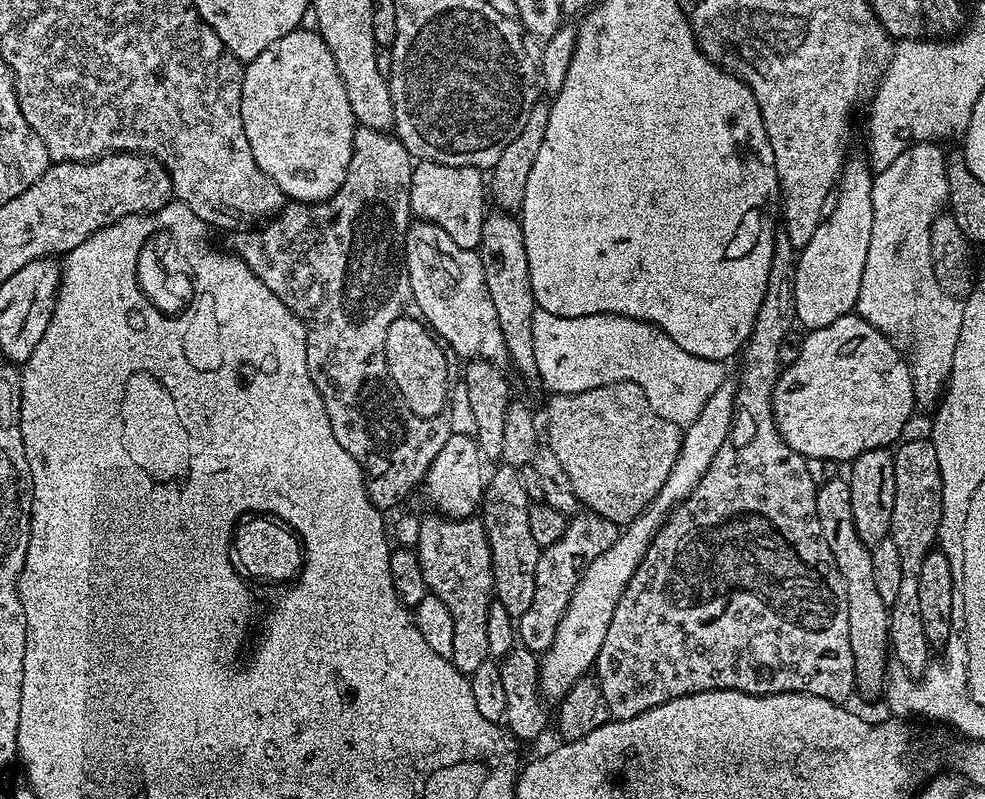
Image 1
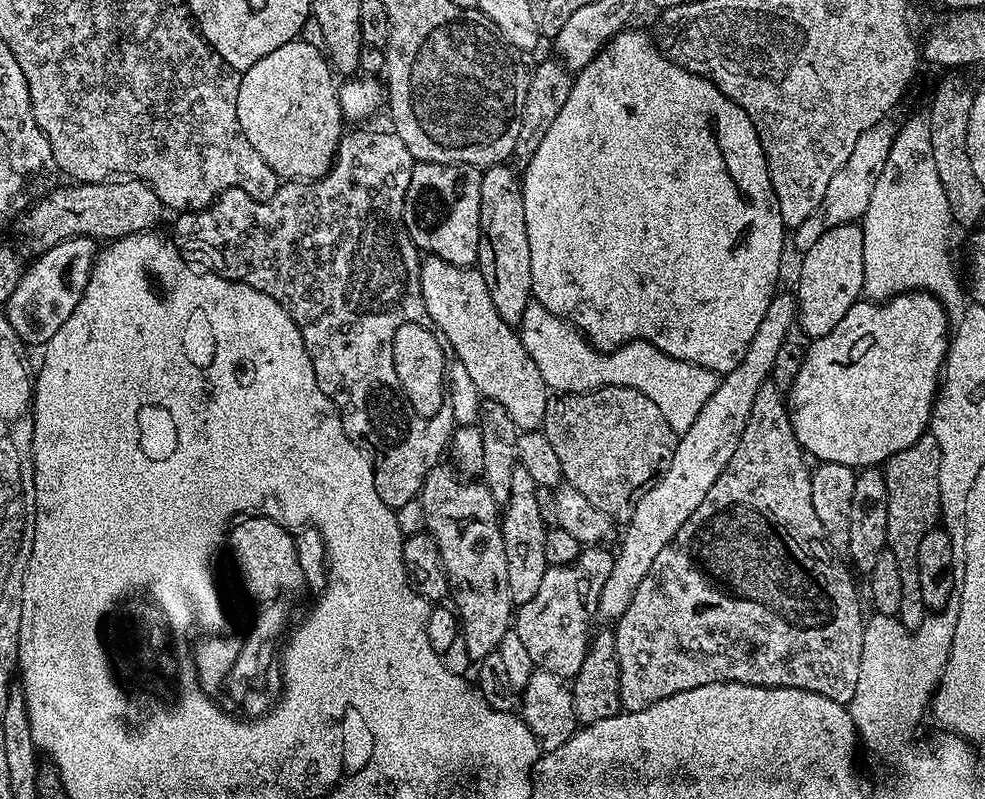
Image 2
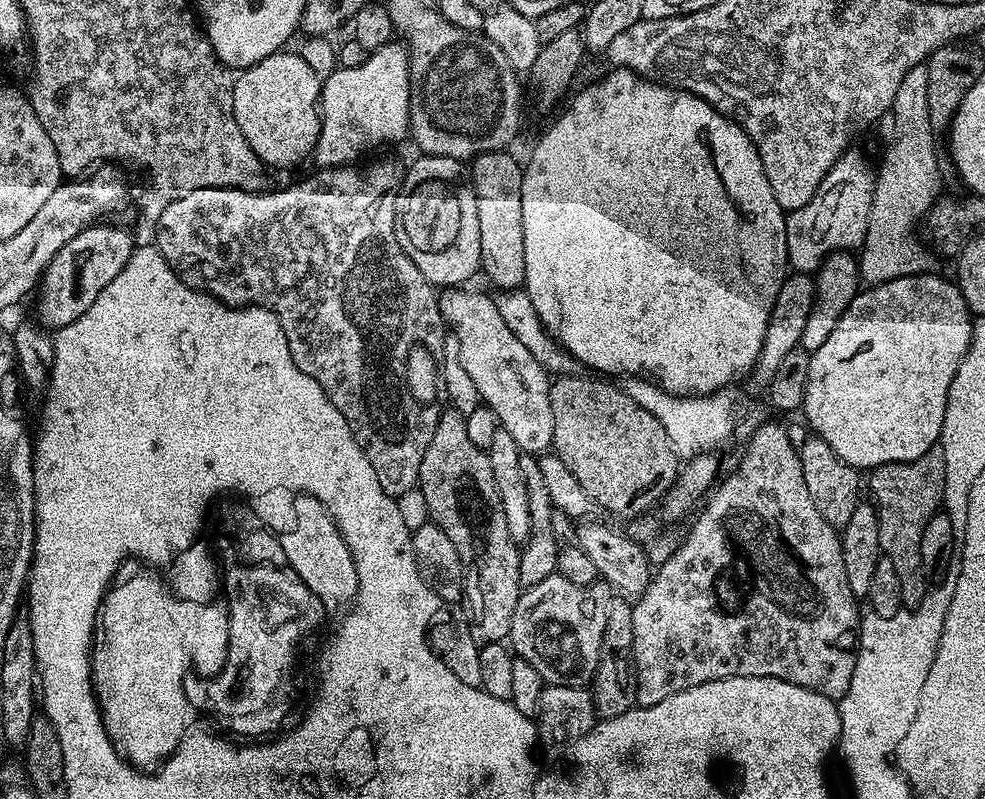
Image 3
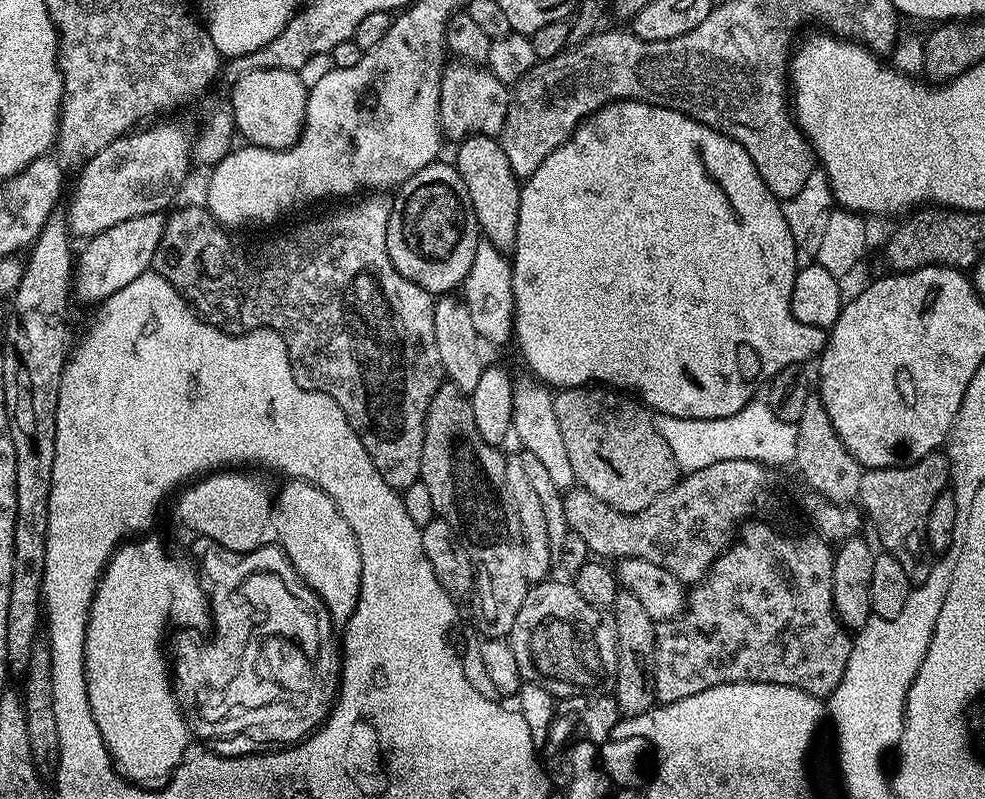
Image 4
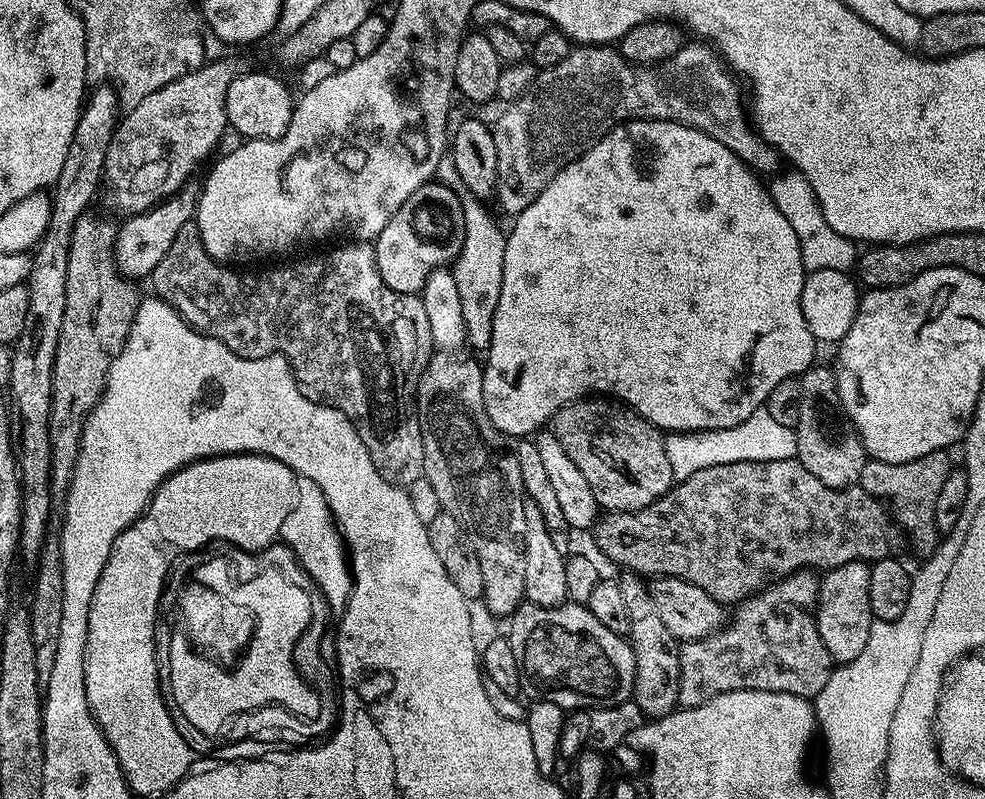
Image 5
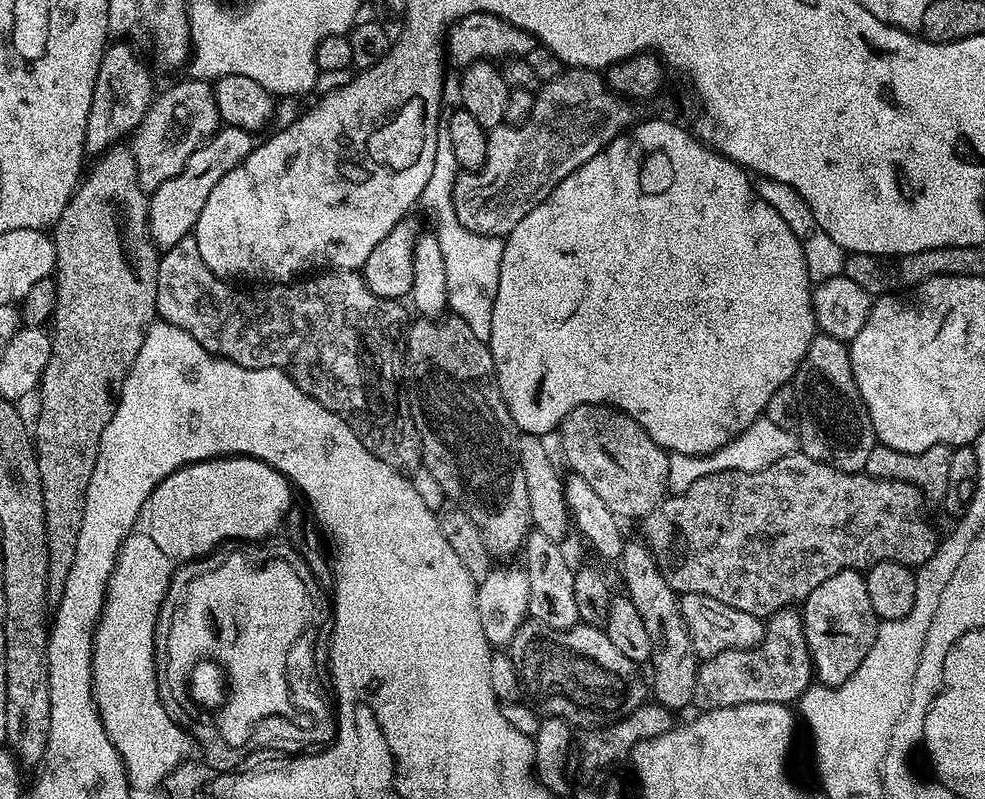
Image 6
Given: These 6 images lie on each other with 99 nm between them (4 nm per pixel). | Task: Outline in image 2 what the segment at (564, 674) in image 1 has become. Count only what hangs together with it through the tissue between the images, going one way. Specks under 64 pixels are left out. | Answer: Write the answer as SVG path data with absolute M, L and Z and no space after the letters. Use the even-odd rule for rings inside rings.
M777 291L772 297L770 306L766 306L766 318L758 325L754 338L750 338L746 358L734 366L734 370L723 373L719 377L714 394L702 406L698 418L694 418L694 426L690 430L679 433L674 450L674 458L670 462L670 470L662 474L660 481L642 497L642 502L634 510L634 514L626 521L628 528L624 532L624 541L620 544L620 553L615 553L612 561L612 573L606 578L606 586L602 586L599 619L615 622L630 606L634 598L634 590L646 578L654 558L678 534L682 522L698 510L702 498L710 491L710 486L718 482L718 474L726 470L730 458L734 458L734 450L738 450L738 442L742 438L742 430L746 430L746 422L750 418L750 410L754 406L754 398L758 390L769 383L774 358L778 358L778 350L782 350L784 341L789 339L788 332L798 320L798 301L791 291Z

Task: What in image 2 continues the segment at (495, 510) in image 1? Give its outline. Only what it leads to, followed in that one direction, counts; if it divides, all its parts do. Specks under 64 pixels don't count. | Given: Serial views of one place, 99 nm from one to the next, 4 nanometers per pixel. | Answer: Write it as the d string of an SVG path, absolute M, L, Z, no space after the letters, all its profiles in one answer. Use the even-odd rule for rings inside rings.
M519 466L515 467L511 475L510 498L503 504L500 517L502 542L506 546L508 585L512 603L516 606L530 602L530 598L538 594L538 586L542 586L542 574L546 574L550 567L546 562L546 527L538 511L536 488L529 472Z

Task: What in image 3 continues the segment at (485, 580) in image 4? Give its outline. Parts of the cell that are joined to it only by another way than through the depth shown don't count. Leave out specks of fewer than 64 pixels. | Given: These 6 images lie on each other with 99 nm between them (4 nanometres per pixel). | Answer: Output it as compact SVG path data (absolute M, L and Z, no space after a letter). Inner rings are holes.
M455 410L441 411L434 438L422 454L420 479L418 486L426 494L426 506L430 506L431 523L437 524L454 542L458 558L464 567L464 599L468 604L468 616L472 619L472 637L476 644L498 644L509 639L512 631L514 610L522 591L518 566L520 565L520 548L511 540L509 527L506 526L505 511L494 482L494 473L490 468L490 458L485 449L474 446L470 434L466 434L464 415Z

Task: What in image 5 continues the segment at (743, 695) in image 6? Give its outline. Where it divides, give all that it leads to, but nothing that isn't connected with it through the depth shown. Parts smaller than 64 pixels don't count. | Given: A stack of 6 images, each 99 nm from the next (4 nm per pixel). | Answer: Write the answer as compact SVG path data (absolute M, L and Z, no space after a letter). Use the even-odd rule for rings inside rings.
M815 571L781 576L763 592L736 604L736 617L720 631L703 640L687 641L680 648L679 707L697 708L718 694L734 690L817 696L834 667L816 625L819 594L820 580Z

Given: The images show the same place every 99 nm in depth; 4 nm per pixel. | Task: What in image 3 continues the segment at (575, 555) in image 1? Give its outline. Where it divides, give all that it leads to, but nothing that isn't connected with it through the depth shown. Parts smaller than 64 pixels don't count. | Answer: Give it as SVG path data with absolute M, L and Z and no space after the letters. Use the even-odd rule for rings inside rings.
M559 574L547 576L533 588L524 588L514 610L510 648L519 659L530 662L538 674L542 674L545 685L554 686L588 686L600 661L602 638L606 634L606 614L610 602L614 599L612 585L605 582L589 584L588 587L574 586Z

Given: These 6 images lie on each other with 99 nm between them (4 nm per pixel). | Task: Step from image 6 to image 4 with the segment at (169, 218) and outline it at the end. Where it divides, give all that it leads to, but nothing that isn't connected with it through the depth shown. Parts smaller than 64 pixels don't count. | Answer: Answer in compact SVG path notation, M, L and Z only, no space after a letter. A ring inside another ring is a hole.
M152 212L148 216L118 222L118 226L110 226L91 237L81 252L79 249L74 260L72 290L75 299L80 299L84 304L92 304L91 306L99 305L118 290L122 290L122 286L130 286L134 278L149 271L158 250L158 242L162 242L165 219L164 212Z

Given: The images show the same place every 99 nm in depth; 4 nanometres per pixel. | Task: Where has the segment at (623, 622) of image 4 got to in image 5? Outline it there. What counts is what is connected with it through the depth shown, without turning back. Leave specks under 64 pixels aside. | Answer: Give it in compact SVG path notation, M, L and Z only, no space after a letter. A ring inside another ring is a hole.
M627 570L621 571L618 583L626 598L626 610L630 616L628 636L634 650L634 686L632 699L648 718L659 718L677 711L678 682L680 681L680 648L666 626L658 618L658 610L649 596L649 585L645 577Z

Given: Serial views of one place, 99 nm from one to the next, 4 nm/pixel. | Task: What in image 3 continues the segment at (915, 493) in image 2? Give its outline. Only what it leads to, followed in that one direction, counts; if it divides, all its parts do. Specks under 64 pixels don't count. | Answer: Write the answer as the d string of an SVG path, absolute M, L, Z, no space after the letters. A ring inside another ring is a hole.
M939 446L926 450L922 458L901 464L883 464L871 469L866 488L872 491L871 503L876 505L878 542L883 559L894 565L898 582L902 582L902 605L905 609L917 608L928 592L929 581L922 566L922 530L926 522L941 511L946 486L946 462Z

